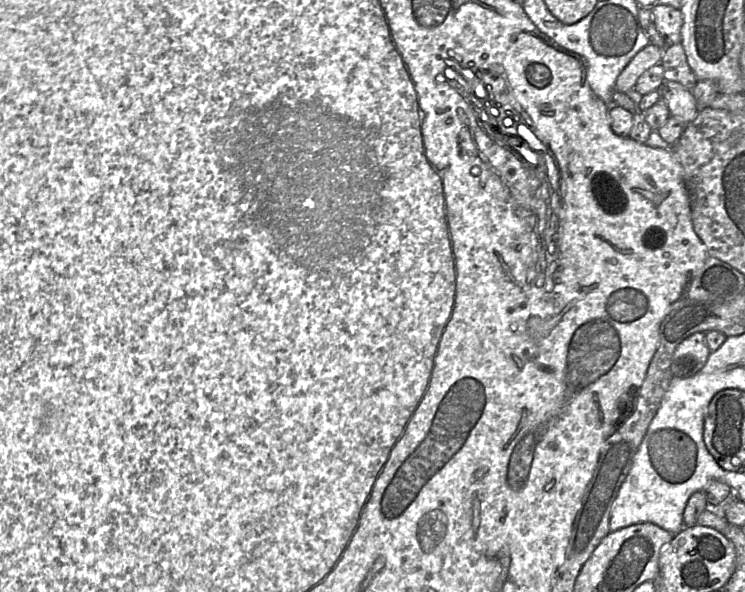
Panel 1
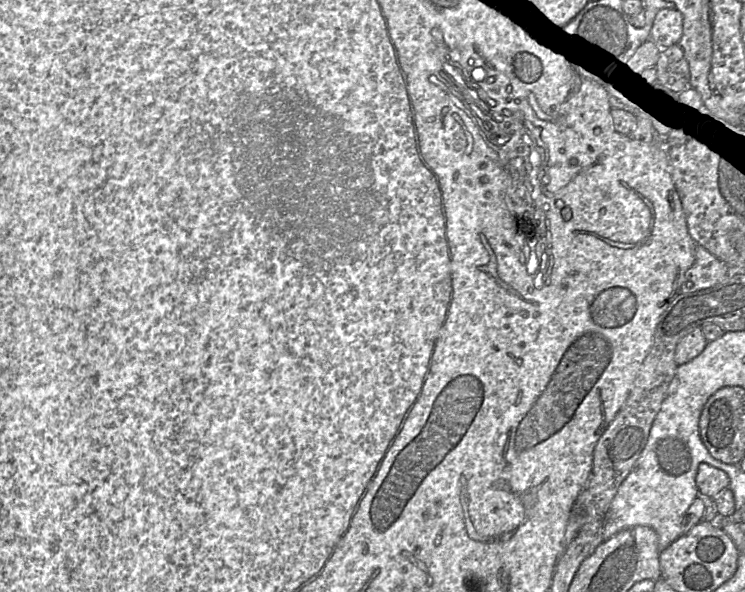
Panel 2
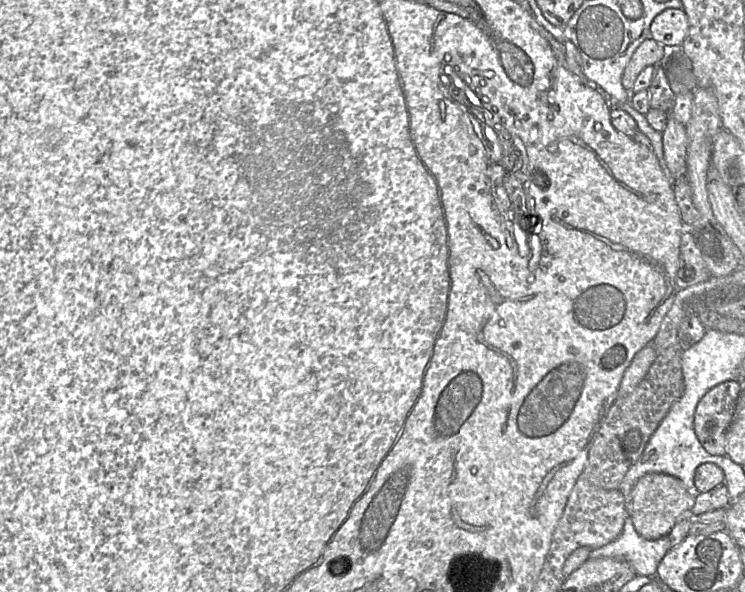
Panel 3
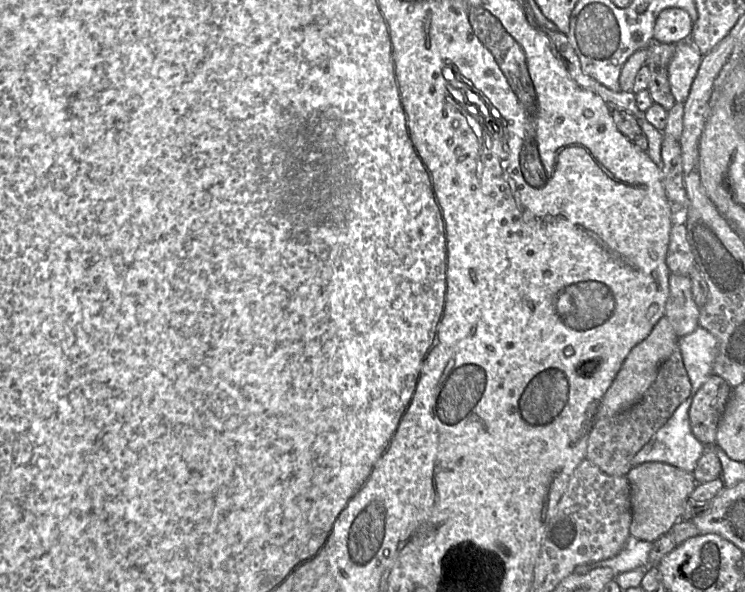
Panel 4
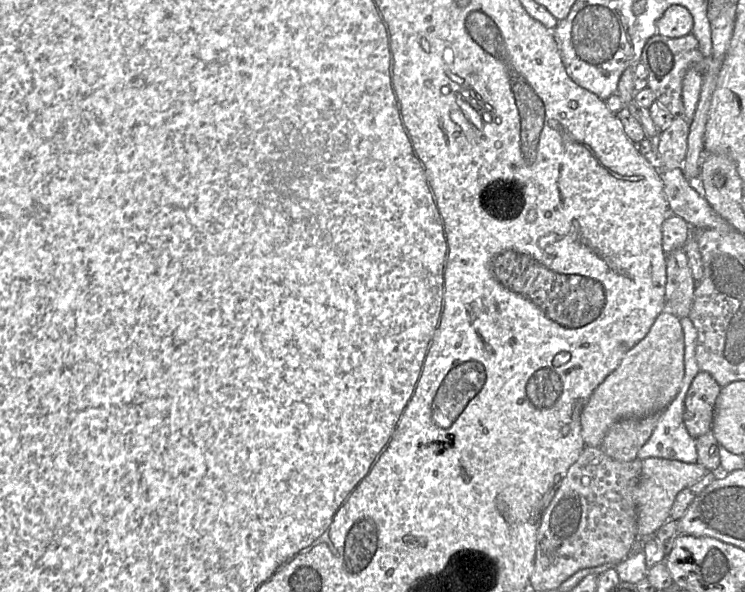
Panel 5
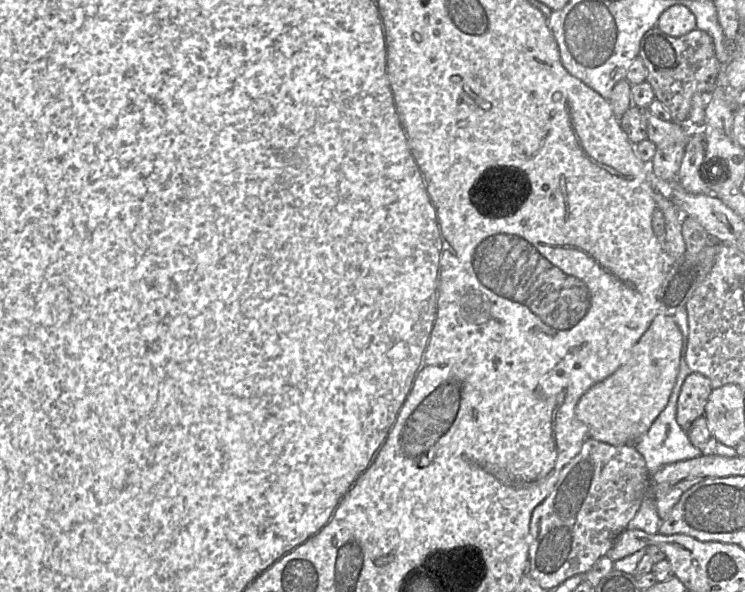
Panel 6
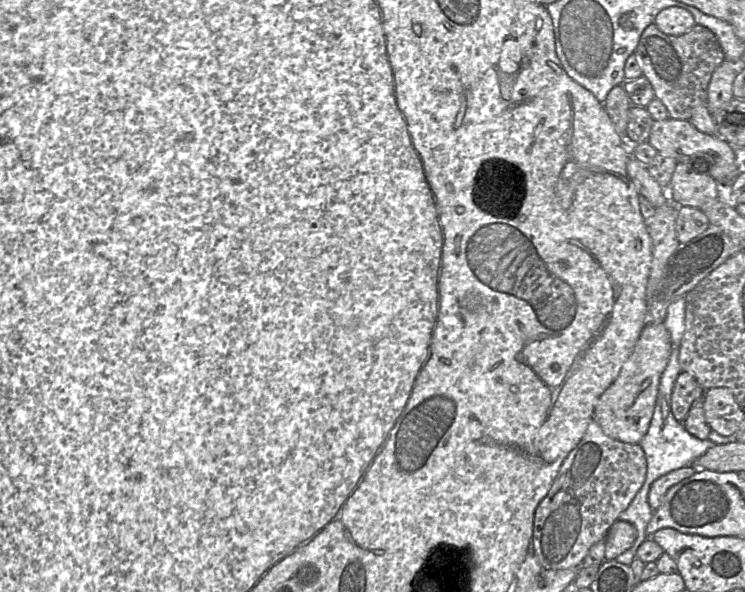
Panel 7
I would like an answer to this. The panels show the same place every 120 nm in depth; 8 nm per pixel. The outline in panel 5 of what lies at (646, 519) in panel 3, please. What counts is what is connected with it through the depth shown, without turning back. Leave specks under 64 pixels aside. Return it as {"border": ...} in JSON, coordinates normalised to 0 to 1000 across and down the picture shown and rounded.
{"border":[[[882,772],[862,777],[860,801],[852,826],[855,909],[872,909],[899,877],[899,861],[909,834],[930,819],[950,794],[937,780],[919,782]]]}

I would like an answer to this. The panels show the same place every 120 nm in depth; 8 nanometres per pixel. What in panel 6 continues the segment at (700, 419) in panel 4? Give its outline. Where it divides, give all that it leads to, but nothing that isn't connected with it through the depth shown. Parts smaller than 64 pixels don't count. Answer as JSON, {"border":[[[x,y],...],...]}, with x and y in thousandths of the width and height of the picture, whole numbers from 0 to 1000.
{"border":[[[928,628],[918,642],[909,676],[907,711],[921,730],[946,698],[956,662],[953,642],[941,630]]]}

